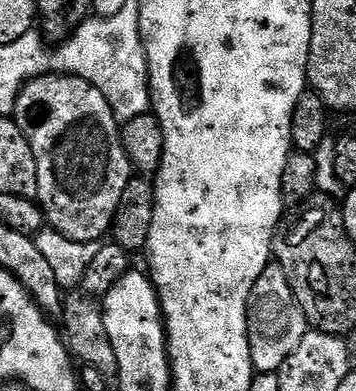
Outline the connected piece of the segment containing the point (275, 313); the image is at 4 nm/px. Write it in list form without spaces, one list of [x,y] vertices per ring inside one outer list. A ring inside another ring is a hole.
[[[279,266],[263,270],[249,300],[249,341],[253,347],[253,367],[258,373],[280,373],[282,366],[295,354],[299,342],[310,331],[309,319],[289,288],[287,274]]]

